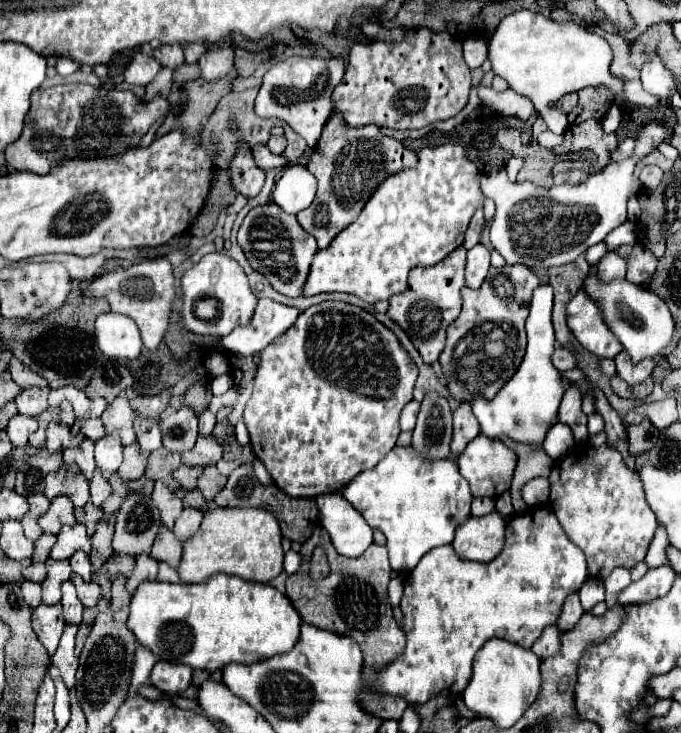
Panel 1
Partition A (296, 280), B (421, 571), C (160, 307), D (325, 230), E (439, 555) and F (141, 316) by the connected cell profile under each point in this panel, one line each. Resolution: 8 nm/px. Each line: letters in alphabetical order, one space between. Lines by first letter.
A
B E
C F
D

